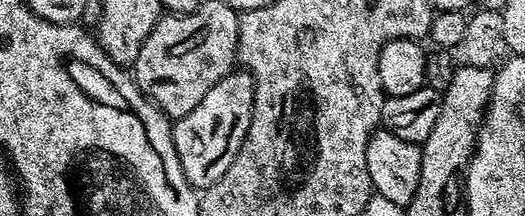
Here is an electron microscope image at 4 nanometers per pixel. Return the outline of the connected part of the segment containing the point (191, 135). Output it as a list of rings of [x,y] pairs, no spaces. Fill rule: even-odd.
[[[235,69],[224,76],[219,83],[208,89],[208,94],[200,100],[200,105],[184,117],[173,120],[174,144],[184,169],[184,177],[196,189],[205,189],[216,185],[228,165],[240,153],[246,141],[248,125],[252,121],[254,104],[254,79],[245,70]]]

